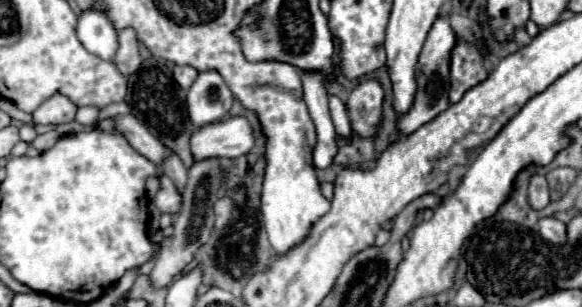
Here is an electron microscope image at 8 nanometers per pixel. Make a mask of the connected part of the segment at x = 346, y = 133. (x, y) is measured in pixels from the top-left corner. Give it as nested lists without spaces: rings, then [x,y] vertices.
[[[330,96],[329,110],[332,121],[334,122],[335,130],[337,130],[337,134],[339,134],[339,138],[351,140],[351,138],[353,138],[353,130],[351,130],[351,124],[349,124],[349,116],[347,116],[345,104],[343,104],[337,96]]]

